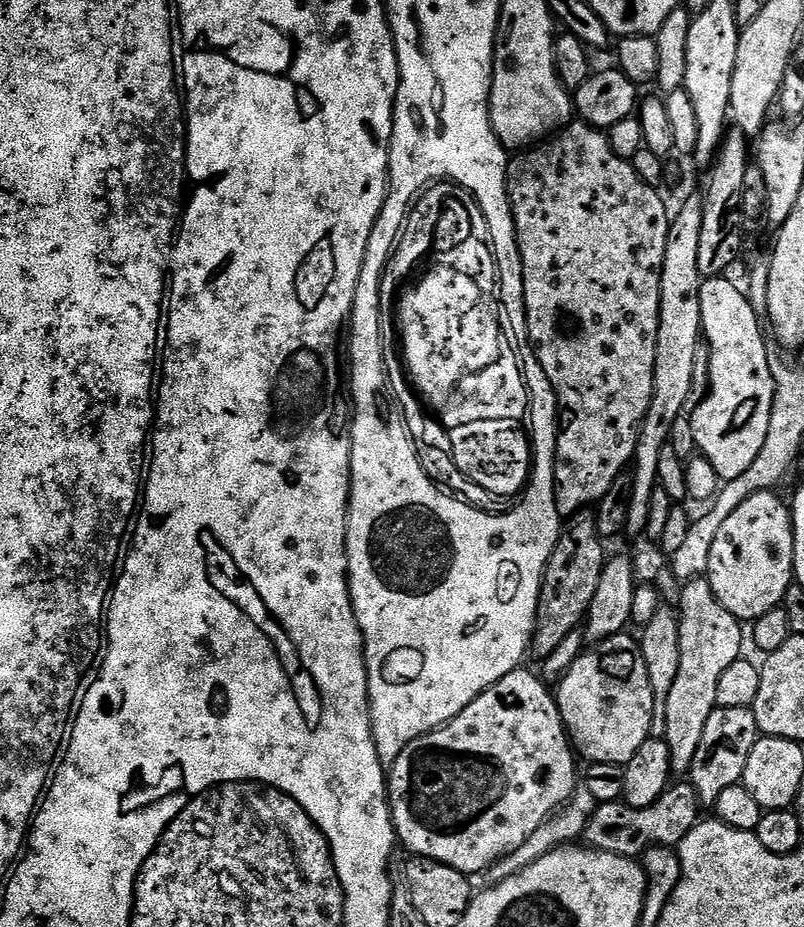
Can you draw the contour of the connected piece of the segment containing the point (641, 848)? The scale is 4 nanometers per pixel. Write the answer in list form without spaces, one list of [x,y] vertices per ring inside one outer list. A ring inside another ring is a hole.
[[[691,782],[673,783],[658,798],[658,802],[645,808],[632,808],[623,802],[597,803],[582,836],[587,847],[596,848],[600,852],[640,858],[650,848],[685,843],[690,830],[694,830],[702,819],[700,811],[702,805],[696,787]]]

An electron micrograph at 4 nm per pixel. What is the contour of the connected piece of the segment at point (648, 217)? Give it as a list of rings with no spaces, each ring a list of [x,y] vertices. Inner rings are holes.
[[[573,122],[559,134],[553,135],[547,142],[541,143],[539,146],[529,147],[527,151],[517,156],[520,157],[518,157],[517,160],[515,157],[515,159],[513,159],[508,165],[508,186],[512,197],[512,213],[514,214],[514,222],[516,223],[516,237],[518,238],[518,246],[520,247],[520,253],[522,254],[522,266],[524,267],[524,297],[526,298],[528,341],[532,344],[534,354],[538,358],[538,362],[542,366],[546,378],[550,378],[550,382],[556,391],[556,402],[559,408],[558,431],[556,434],[556,469],[554,470],[556,505],[558,506],[561,517],[571,518],[575,516],[577,512],[585,511],[589,506],[599,505],[600,501],[610,488],[614,486],[615,480],[618,479],[620,475],[624,474],[629,465],[633,463],[636,455],[636,443],[640,437],[640,428],[644,425],[644,419],[650,410],[650,402],[652,401],[652,395],[654,394],[654,362],[656,361],[656,347],[658,346],[658,326],[660,325],[660,283],[662,282],[662,262],[666,262],[666,242],[668,241],[670,211],[668,212],[667,206],[664,205],[663,198],[656,193],[659,191],[657,191],[653,185],[642,182],[642,178],[638,178],[634,166],[629,161],[624,160],[618,154],[614,154],[614,150],[608,141],[607,131],[594,128],[591,124]]]

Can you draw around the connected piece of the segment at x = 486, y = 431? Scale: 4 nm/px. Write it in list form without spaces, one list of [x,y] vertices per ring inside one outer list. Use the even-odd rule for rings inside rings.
[[[521,421],[466,422],[466,426],[451,429],[450,436],[452,436],[450,453],[454,463],[473,483],[493,497],[512,496],[516,491],[519,493],[529,483],[534,453],[529,433]]]

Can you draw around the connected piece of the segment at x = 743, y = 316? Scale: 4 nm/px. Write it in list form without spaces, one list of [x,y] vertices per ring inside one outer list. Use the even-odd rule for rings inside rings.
[[[727,275],[709,276],[700,285],[702,290],[702,336],[706,341],[706,360],[708,356],[708,397],[691,413],[692,429],[699,455],[704,456],[714,466],[721,481],[736,480],[762,450],[766,442],[766,430],[770,430],[770,414],[774,406],[776,383],[768,361],[770,349],[764,341],[760,329],[761,313],[748,300],[747,291],[740,288]]]

